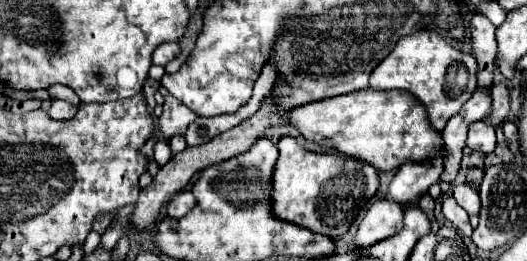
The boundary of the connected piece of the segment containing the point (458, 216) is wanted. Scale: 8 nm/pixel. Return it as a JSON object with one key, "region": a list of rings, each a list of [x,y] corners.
{"region":[[[447,196],[445,200],[443,200],[443,214],[445,214],[445,218],[457,228],[457,230],[461,230],[465,236],[471,236],[471,224],[469,224],[469,214],[455,202],[455,198],[453,196]]]}

